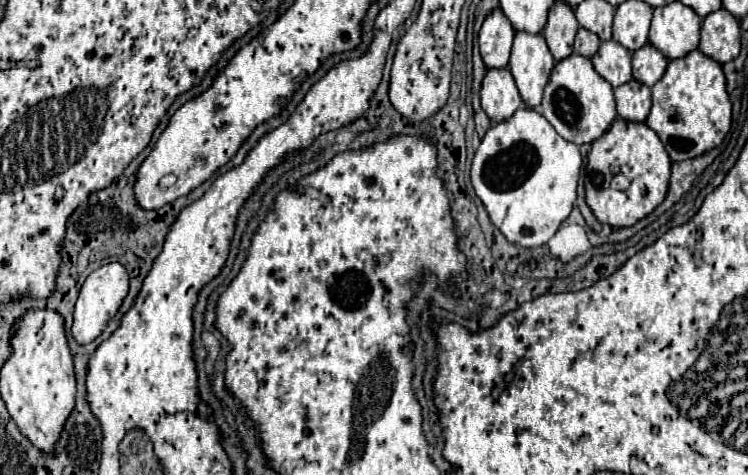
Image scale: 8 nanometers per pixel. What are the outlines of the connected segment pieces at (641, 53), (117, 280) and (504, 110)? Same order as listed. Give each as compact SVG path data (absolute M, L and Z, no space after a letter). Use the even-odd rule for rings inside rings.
M645 45L633 53L633 79L653 87L667 69L667 57L653 45Z
M109 263L109 265L99 267L97 271L93 271L85 279L85 285L81 287L81 293L79 293L79 299L75 305L73 327L71 327L73 339L79 345L85 345L85 343L91 343L95 337L99 337L103 333L103 329L107 327L109 319L117 313L127 291L129 291L129 277L127 277L127 271L121 263Z
M489 69L481 87L481 107L491 121L507 121L519 107L521 97L509 69Z

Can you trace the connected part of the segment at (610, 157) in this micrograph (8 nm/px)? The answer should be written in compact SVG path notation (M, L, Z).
M617 119L611 129L593 141L585 167L585 201L599 223L611 229L631 227L653 213L667 195L671 159L657 133L645 123Z

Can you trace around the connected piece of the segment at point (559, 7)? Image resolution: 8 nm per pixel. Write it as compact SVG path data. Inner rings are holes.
M557 1L549 13L549 21L543 29L543 37L555 61L563 61L573 55L573 39L579 29L575 13L563 1Z

